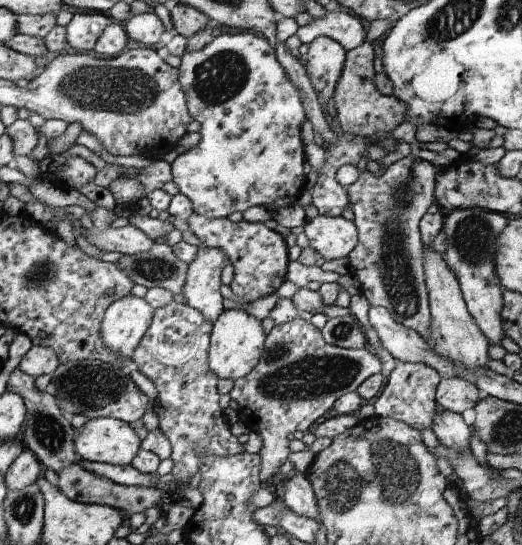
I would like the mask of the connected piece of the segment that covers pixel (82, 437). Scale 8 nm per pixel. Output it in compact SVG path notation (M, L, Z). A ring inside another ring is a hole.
M117 418L89 420L75 431L74 444L87 461L131 466L143 441L128 422Z

